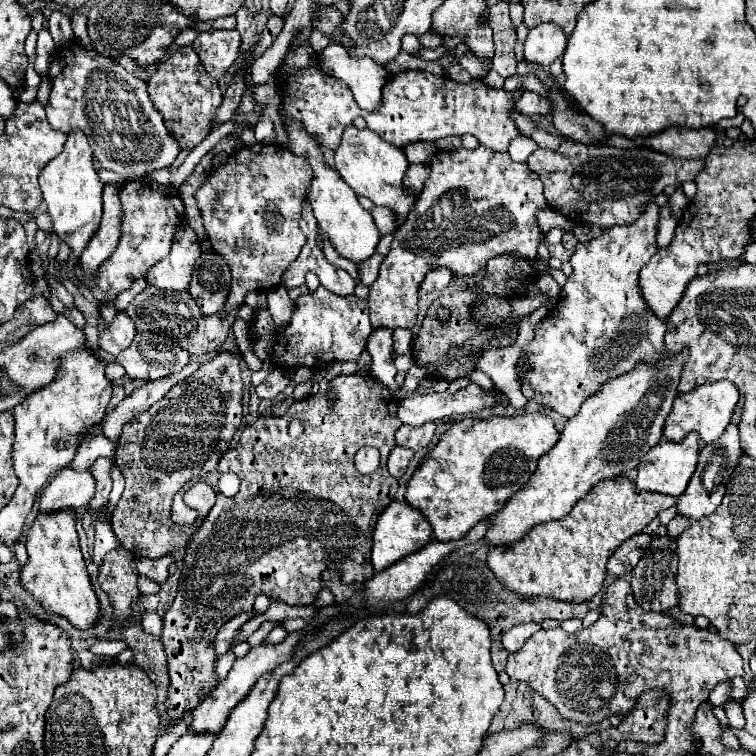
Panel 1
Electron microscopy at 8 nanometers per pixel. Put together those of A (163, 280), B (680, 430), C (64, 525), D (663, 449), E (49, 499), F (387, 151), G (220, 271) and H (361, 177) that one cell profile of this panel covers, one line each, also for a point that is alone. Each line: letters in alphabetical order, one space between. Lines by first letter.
A
B
C
D
E
F H
G

